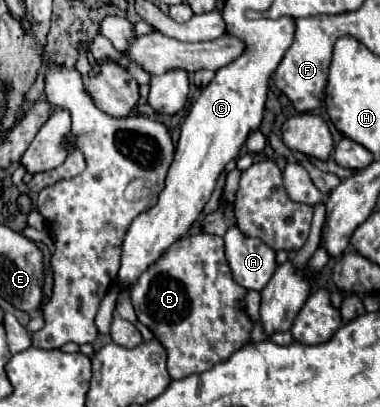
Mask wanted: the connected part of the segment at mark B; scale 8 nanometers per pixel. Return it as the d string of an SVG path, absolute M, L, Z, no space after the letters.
M196 233L176 241L146 273L140 275L130 291L130 299L138 321L146 325L152 335L162 343L168 355L168 373L172 379L184 379L194 373L204 373L216 363L228 359L232 351L238 351L250 341L252 321L246 317L246 289L240 287L230 273L224 255L224 241L218 235Z

